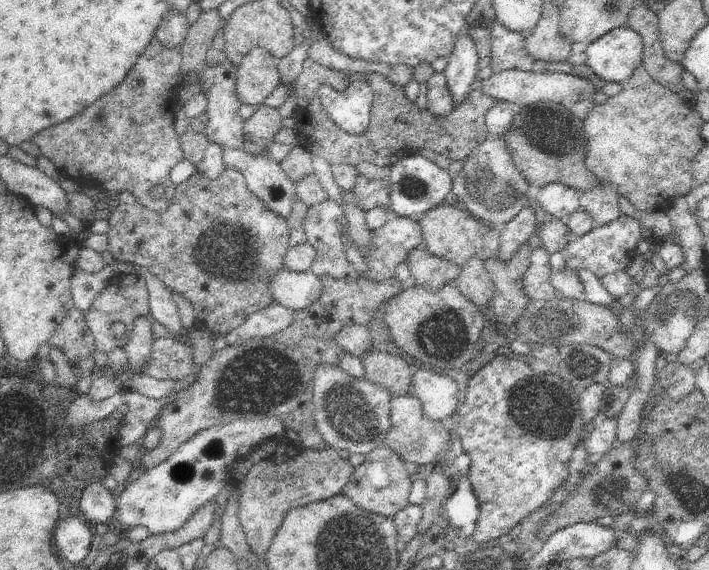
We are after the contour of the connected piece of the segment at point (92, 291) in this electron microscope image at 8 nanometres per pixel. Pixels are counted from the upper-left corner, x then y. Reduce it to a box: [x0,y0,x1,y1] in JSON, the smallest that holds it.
[71,265,119,313]

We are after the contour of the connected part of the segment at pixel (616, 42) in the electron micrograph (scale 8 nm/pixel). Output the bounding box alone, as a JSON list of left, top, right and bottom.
[586,26,643,84]

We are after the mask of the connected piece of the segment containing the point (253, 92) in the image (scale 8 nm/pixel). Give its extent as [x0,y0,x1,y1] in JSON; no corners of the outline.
[237,46,280,106]

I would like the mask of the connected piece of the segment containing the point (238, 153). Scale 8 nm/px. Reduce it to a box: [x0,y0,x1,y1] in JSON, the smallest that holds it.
[222,148,296,221]

